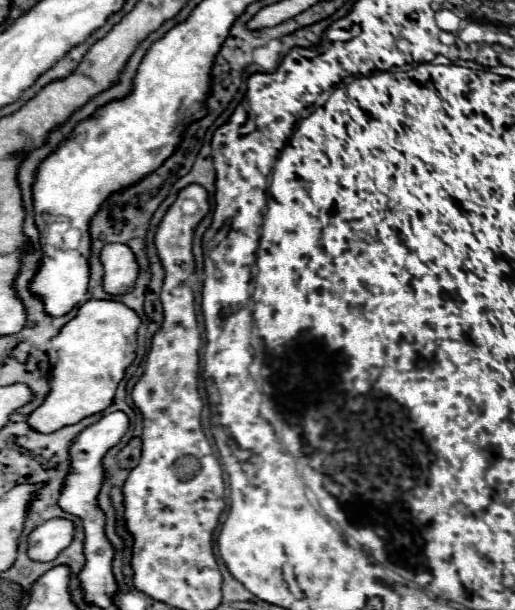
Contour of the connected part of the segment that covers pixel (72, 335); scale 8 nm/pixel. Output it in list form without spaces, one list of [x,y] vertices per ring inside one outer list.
[[[88,300],[78,314],[50,338],[50,390],[44,402],[28,416],[32,430],[50,434],[62,426],[76,424],[112,404],[116,386],[136,356],[136,330],[140,318],[134,310],[116,300]]]

